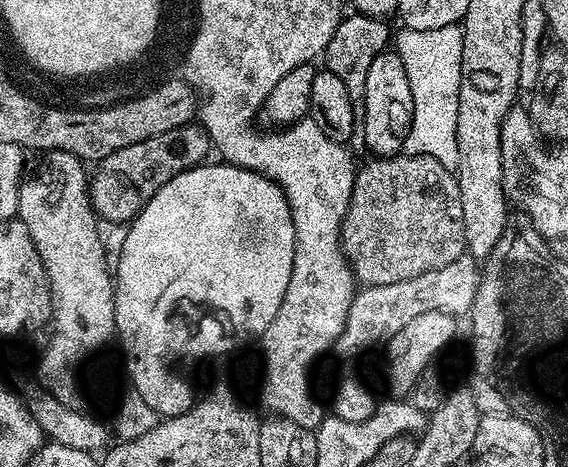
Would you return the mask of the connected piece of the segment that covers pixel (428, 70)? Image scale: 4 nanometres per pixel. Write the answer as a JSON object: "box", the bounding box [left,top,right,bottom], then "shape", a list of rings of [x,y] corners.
{"box":[395,30,460,168],"shape":[[[401,30],[396,39],[395,54],[404,62],[408,74],[408,84],[412,94],[412,126],[408,128],[408,136],[404,138],[403,150],[410,155],[428,155],[436,158],[446,168],[455,168],[458,161],[458,141],[456,140],[456,101],[453,92],[446,88],[457,82],[460,70],[460,39],[454,37],[448,43],[448,55],[440,55],[437,59],[428,56],[428,43],[419,31]]]}

